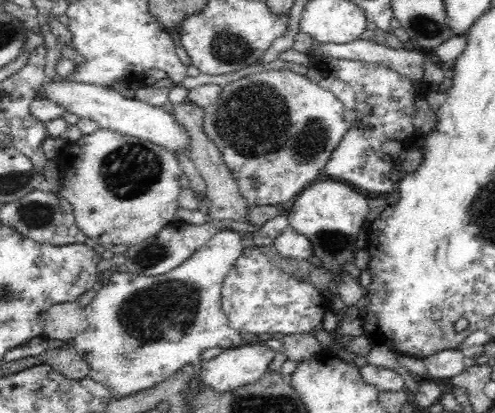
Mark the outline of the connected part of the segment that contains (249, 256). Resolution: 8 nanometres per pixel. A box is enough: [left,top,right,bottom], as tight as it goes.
[221,247,328,337]

